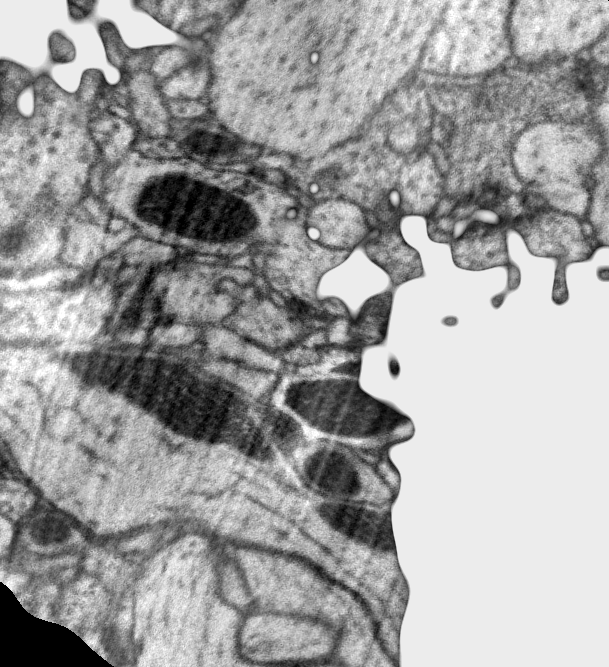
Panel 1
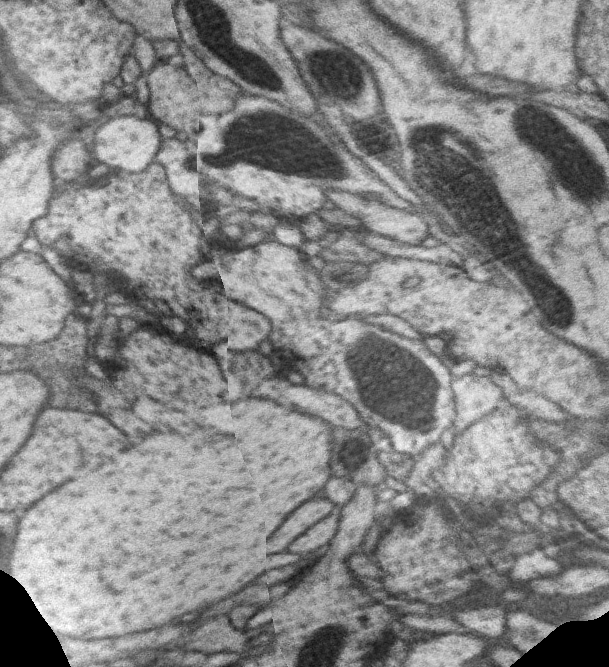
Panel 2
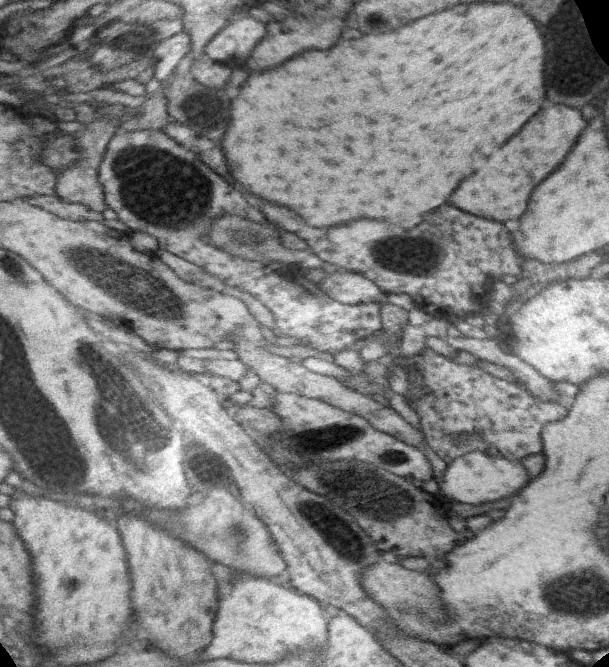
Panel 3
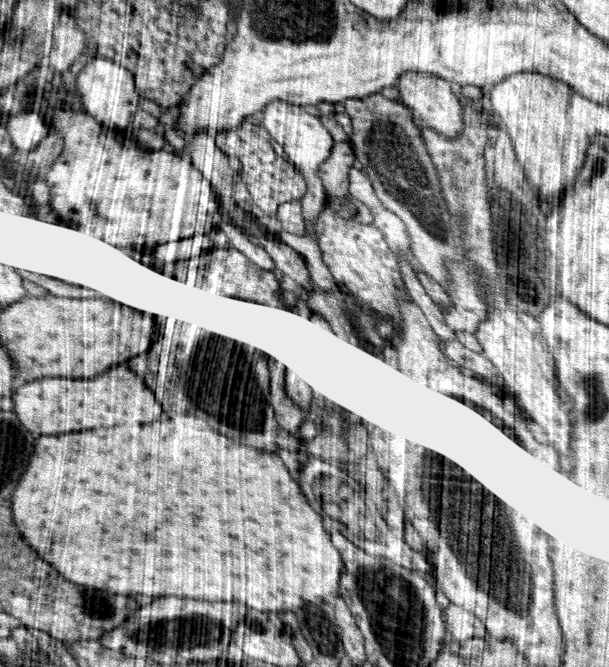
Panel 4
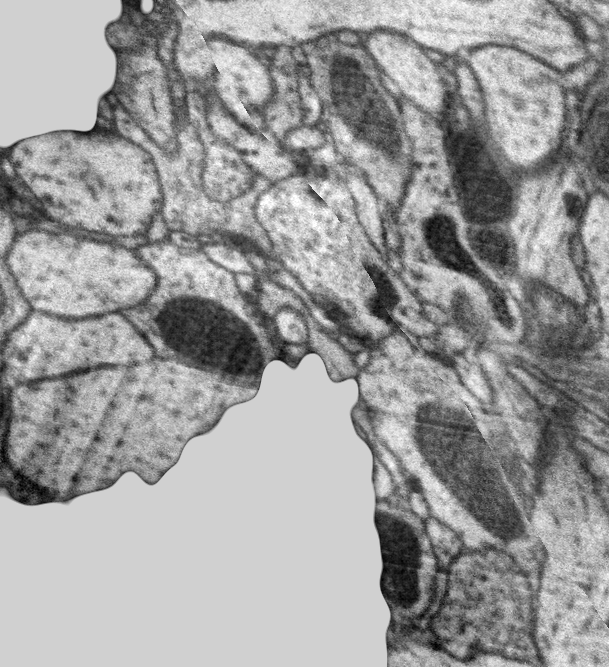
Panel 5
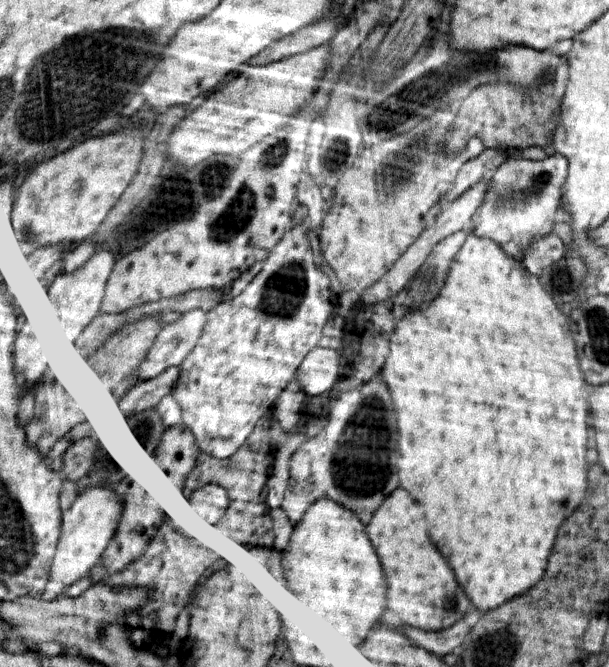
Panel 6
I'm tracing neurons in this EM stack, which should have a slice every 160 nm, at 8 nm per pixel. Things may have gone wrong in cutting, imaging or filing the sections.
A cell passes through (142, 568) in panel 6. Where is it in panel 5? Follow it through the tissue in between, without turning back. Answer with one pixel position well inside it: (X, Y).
(188, 208)

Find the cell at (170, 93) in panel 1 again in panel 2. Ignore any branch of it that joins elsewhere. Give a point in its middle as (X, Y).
(301, 520)

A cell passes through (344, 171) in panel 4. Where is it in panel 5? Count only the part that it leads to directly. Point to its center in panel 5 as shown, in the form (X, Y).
(285, 114)

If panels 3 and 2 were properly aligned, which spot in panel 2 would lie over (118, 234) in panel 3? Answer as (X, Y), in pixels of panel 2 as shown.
(452, 358)

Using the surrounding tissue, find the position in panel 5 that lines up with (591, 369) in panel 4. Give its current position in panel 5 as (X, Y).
(550, 341)

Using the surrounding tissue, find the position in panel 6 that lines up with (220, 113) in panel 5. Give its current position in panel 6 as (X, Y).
(127, 522)

